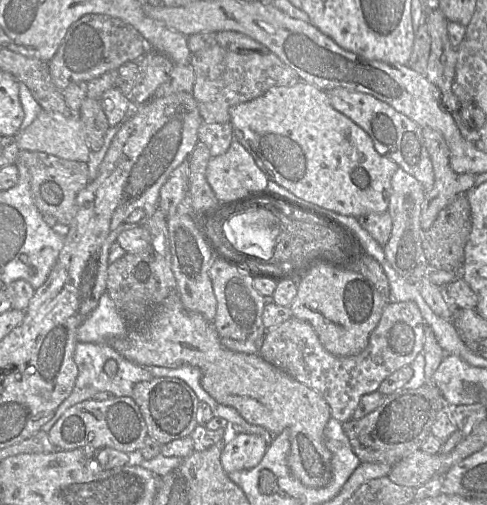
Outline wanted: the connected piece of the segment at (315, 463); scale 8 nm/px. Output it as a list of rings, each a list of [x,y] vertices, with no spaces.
[[[178,292],[168,296],[158,305],[142,326],[129,328],[125,336],[111,339],[108,343],[126,359],[141,366],[176,367],[188,364],[198,367],[202,372],[202,387],[217,402],[234,407],[247,422],[262,426],[273,435],[289,429],[291,446],[288,466],[305,487],[320,488],[330,483],[332,453],[326,446],[324,431],[331,418],[331,410],[323,396],[266,361],[259,353],[245,354],[225,348],[213,322],[208,321],[198,312],[185,309]]]

